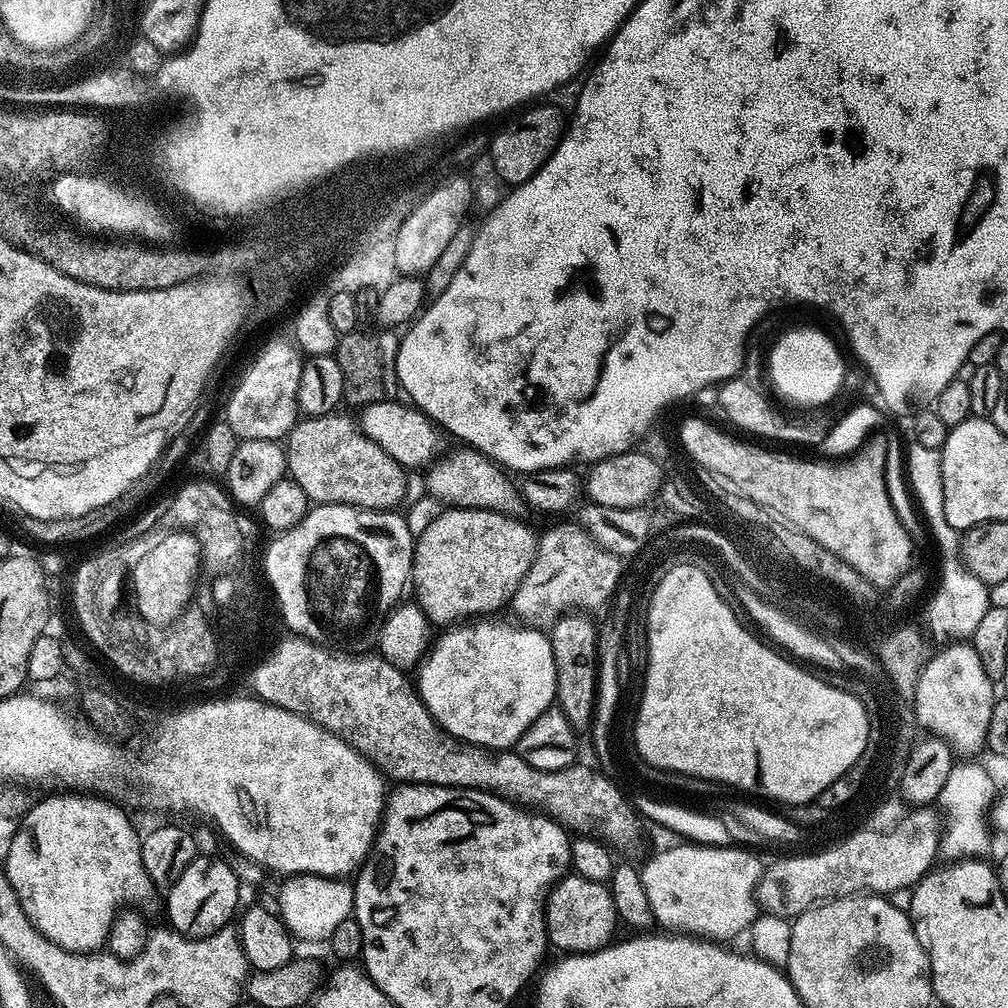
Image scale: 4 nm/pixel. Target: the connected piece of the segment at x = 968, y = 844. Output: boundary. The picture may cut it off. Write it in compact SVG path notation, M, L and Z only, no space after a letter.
M953 763L950 770L950 778L946 778L946 786L940 792L939 805L948 810L948 816L952 821L946 824L946 852L948 848L949 857L952 858L980 858L985 855L984 851L988 848L989 825L986 821L990 816L992 801L996 799L998 789L996 789L996 780L980 764L960 764Z

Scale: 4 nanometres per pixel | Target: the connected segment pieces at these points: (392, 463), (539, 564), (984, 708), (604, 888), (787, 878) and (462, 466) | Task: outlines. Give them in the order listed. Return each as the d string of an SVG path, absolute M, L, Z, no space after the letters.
M343 411L326 416L297 419L286 437L287 475L316 504L353 504L356 508L392 510L408 488L406 469L364 433L361 425L343 416Z
M564 522L541 533L534 562L510 605L527 627L551 629L569 610L598 608L616 594L623 579L623 561L605 550L579 523Z
M948 642L943 645L941 652L933 651L925 662L917 686L914 691L916 698L916 711L914 717L921 729L929 728L927 731L933 736L939 736L952 745L957 753L976 752L985 747L988 738L988 727L990 726L990 714L996 705L998 693L994 689L994 681L982 670L982 661L978 658L975 649L968 642Z
M575 874L561 876L549 891L544 910L544 922L548 929L549 945L553 949L555 947L561 948L561 953L587 954L596 952L600 948L607 948L609 944L613 943L614 937L617 935L615 932L616 924L618 925L614 898L612 897L609 885L590 882L590 878L582 878Z
M928 806L909 811L888 831L856 832L821 852L809 856L788 856L768 864L761 874L759 905L765 913L795 918L808 908L826 900L860 893L892 894L899 888L911 889L923 876L933 871L936 851L942 848L942 820Z
M463 450L442 464L433 465L428 471L427 495L433 496L445 506L454 508L485 508L505 512L507 516L519 517L526 505L519 487L512 485L513 477L496 461L488 459L475 450Z

